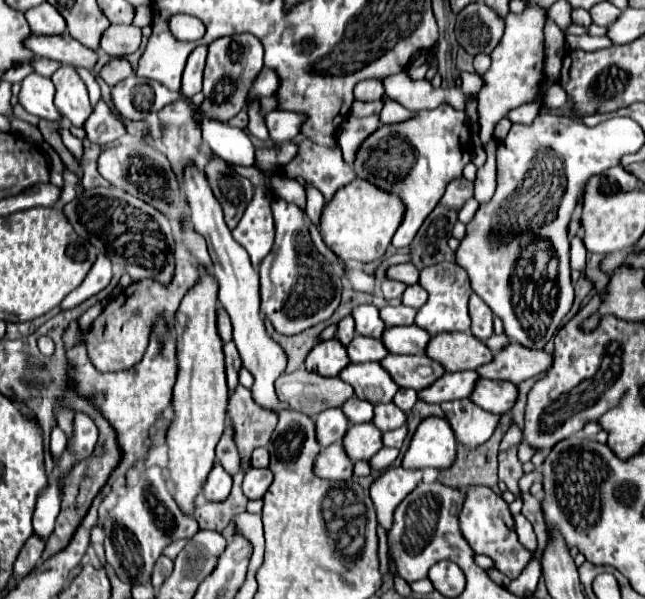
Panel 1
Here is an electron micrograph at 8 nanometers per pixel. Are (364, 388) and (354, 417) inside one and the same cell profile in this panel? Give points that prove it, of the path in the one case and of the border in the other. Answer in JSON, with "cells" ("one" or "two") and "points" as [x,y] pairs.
{"cells":"two","points":[[355,396],[357,396],[359,399],[370,401],[374,406]]}

